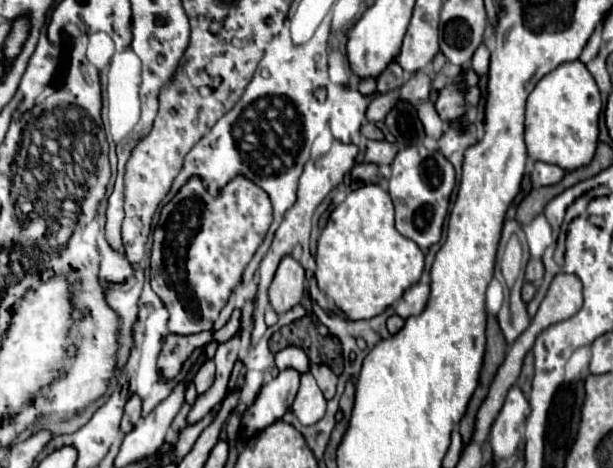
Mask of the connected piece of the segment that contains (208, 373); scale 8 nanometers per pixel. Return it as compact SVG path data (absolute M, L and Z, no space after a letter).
M205 361L201 365L201 369L197 371L195 379L193 379L193 383L197 387L197 393L205 393L213 385L213 381L215 381L215 363L213 361Z

